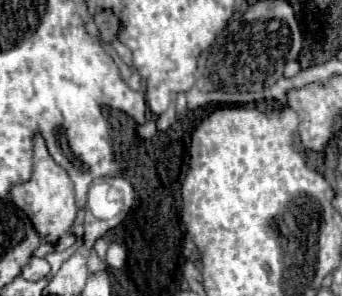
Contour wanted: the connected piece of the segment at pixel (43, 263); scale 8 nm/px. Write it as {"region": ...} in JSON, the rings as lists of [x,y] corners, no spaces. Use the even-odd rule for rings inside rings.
{"region":[[[35,256],[27,262],[27,266],[21,272],[25,280],[41,280],[47,274],[49,274],[49,262],[45,258],[35,258]]]}

